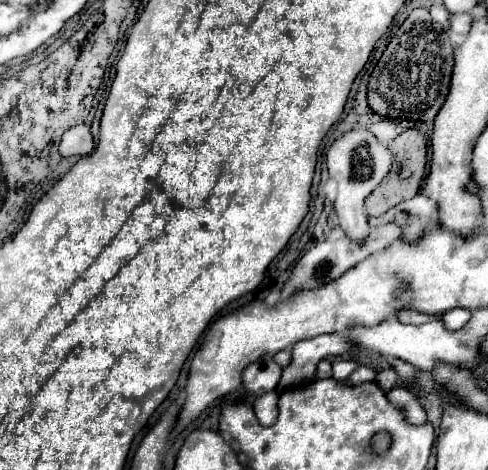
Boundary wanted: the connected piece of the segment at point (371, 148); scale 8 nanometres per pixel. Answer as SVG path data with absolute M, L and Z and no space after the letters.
M366 130L346 132L342 138L338 138L330 146L330 150L326 154L330 178L336 178L336 182L338 182L336 212L340 216L340 226L342 226L344 234L356 244L362 244L368 238L368 232L370 232L368 218L364 216L364 198L358 198L358 196L368 196L384 180L384 176L390 172L392 160L394 160L394 156L386 148L386 144L378 142Z

